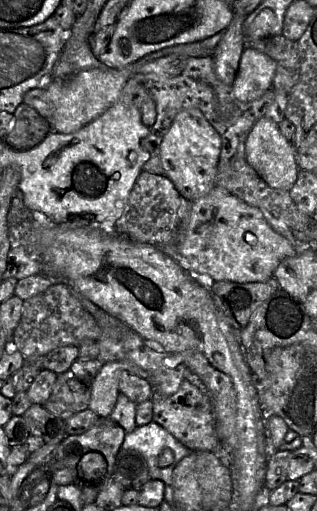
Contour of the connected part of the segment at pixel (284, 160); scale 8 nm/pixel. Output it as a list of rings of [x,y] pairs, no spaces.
[[[264,116],[251,129],[246,141],[246,160],[260,177],[272,188],[289,191],[297,180],[300,168],[296,150],[279,129],[279,124]]]

